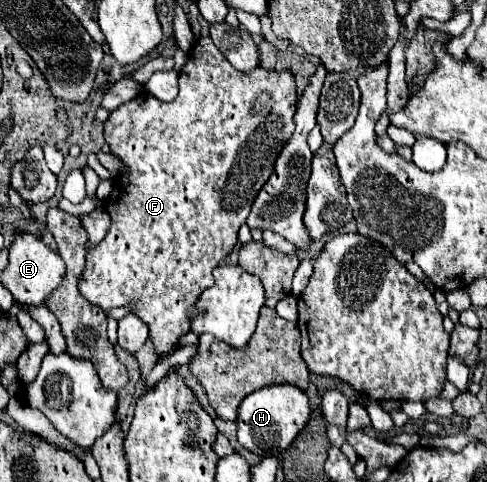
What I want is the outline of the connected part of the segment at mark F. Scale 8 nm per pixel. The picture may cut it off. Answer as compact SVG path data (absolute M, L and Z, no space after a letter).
M206 36L206 38L198 38L188 54L188 62L180 72L180 94L176 96L176 100L160 102L158 98L152 98L152 96L148 98L148 92L142 92L134 100L130 100L130 102L118 106L114 112L110 112L110 118L104 122L104 138L110 144L112 154L118 156L120 162L128 168L128 174L120 174L114 178L112 194L102 202L102 208L110 214L110 228L108 228L108 234L104 236L104 240L98 242L96 246L90 246L90 250L86 252L86 266L84 266L80 282L78 282L78 292L88 302L100 306L102 310L108 310L114 306L130 306L132 314L142 318L142 322L148 326L150 340L154 344L154 352L156 352L158 360L172 354L178 348L180 338L190 332L190 320L194 318L196 302L198 302L200 294L214 284L212 270L234 248L234 244L238 240L238 228L240 228L240 224L246 222L256 194L260 192L262 184L266 184L266 178L270 178L274 162L278 158L278 150L282 150L282 146L290 140L290 134L294 132L294 122L292 122L294 112L296 112L296 86L294 86L294 78L290 78L290 74L286 74L286 72L276 74L262 66L258 66L258 70L252 70L252 72L238 72L220 54L220 50L214 46L212 38Z

